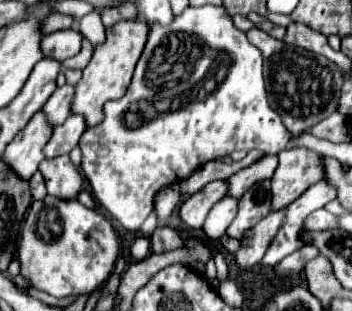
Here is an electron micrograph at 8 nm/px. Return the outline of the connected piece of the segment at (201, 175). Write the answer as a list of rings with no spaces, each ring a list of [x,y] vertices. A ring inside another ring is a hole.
[[[252,150],[252,152],[248,152],[246,158],[242,158],[242,160],[238,160],[238,162],[234,162],[230,156],[212,160],[212,162],[208,162],[208,164],[200,166],[200,170],[196,170],[196,174],[192,174],[192,178],[180,182],[180,190],[182,190],[182,194],[192,196],[192,194],[196,194],[198,190],[202,190],[208,182],[212,182],[212,180],[226,180],[226,178],[230,178],[232,174],[236,174],[238,170],[242,170],[242,168],[250,166],[252,162],[256,162],[260,156],[264,156],[264,152]]]

